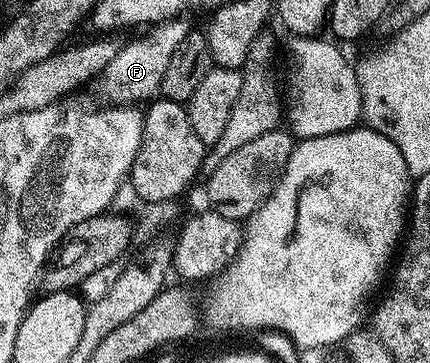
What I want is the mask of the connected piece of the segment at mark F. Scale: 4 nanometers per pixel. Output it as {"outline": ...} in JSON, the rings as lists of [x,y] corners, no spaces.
{"outline":[[[176,18],[162,20],[159,24],[150,25],[146,30],[135,34],[140,36],[133,37],[128,44],[124,43],[117,58],[113,58],[113,62],[109,62],[97,77],[98,83],[103,83],[103,96],[107,99],[104,101],[115,106],[131,106],[138,103],[137,100],[147,102],[158,97],[165,69],[172,55],[176,53],[177,46],[191,31],[193,24],[190,24],[187,18]]]}

